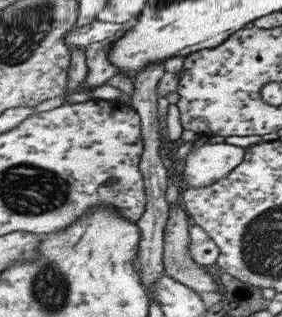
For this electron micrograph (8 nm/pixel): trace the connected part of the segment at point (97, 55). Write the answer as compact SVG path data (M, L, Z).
M129 21L126 23L126 28L120 30L118 34L115 34L107 41L94 42L86 48L86 61L89 67L89 74L78 91L85 91L93 99L95 88L107 84L115 74L120 73L119 68L109 60L109 53L113 44L120 38L123 38L123 35L134 26L135 22Z

